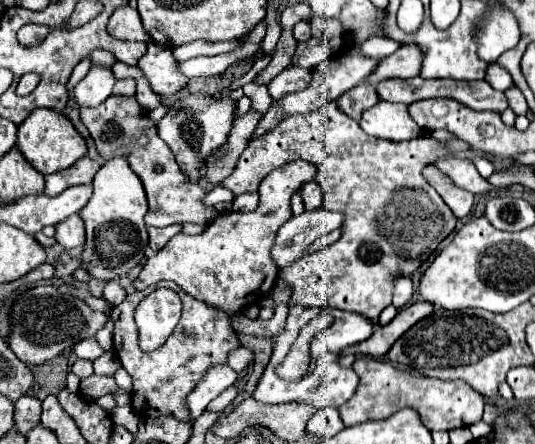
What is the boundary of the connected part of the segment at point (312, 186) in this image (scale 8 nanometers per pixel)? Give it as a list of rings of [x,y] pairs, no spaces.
[[[310,181],[304,185],[304,207],[306,211],[314,211],[322,205],[322,195],[320,195],[320,187],[316,181]]]

